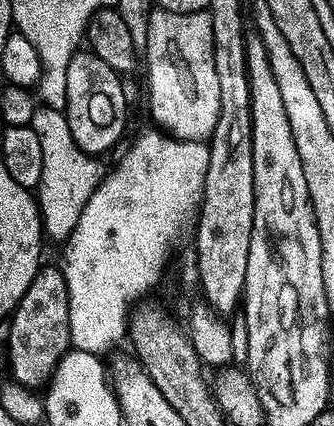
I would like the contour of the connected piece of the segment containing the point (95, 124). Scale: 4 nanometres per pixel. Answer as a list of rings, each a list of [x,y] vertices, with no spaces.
[[[79,52],[71,60],[67,68],[67,108],[65,115],[71,124],[71,136],[75,136],[75,144],[84,154],[102,156],[108,150],[113,150],[121,142],[125,134],[125,125],[129,122],[129,98],[125,95],[125,86],[122,75],[116,74],[108,64],[103,64],[99,56],[92,52]]]

